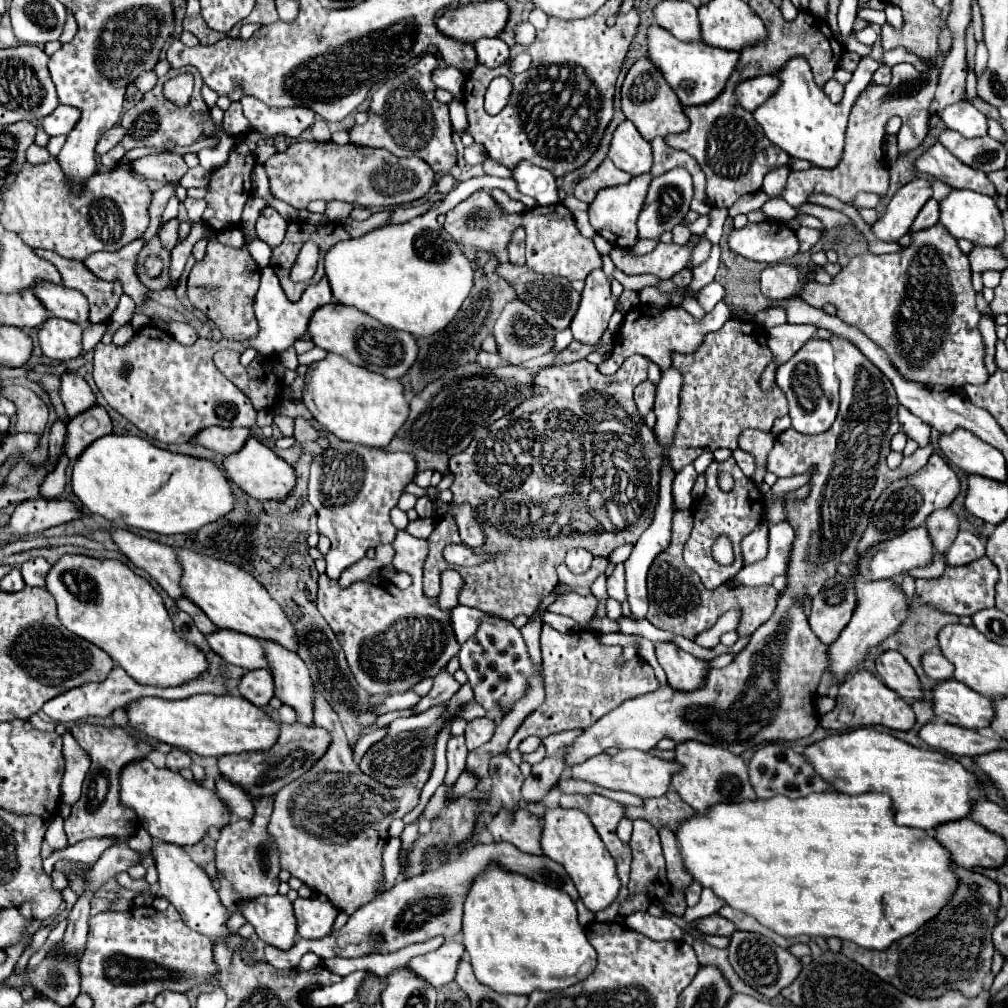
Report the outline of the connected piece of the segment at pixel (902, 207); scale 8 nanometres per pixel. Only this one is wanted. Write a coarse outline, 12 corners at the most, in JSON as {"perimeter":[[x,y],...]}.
{"perimeter":[[914,179],[892,197],[872,233],[900,241],[930,197],[928,181]]}

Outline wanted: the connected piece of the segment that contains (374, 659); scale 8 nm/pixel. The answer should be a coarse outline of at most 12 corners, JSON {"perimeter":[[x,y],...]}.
{"perimeter":[[398,531],[406,591],[318,579],[356,683],[402,693],[460,649],[422,593],[426,539]]}

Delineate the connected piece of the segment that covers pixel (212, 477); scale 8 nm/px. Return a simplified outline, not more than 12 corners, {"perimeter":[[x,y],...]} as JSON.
{"perimeter":[[116,433],[84,449],[90,513],[162,535],[234,505],[223,468]]}

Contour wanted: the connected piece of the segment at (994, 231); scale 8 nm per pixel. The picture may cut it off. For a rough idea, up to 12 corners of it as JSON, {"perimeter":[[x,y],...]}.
{"perimeter":[[952,189],[940,225],[952,237],[996,247],[1002,213],[990,195]]}

